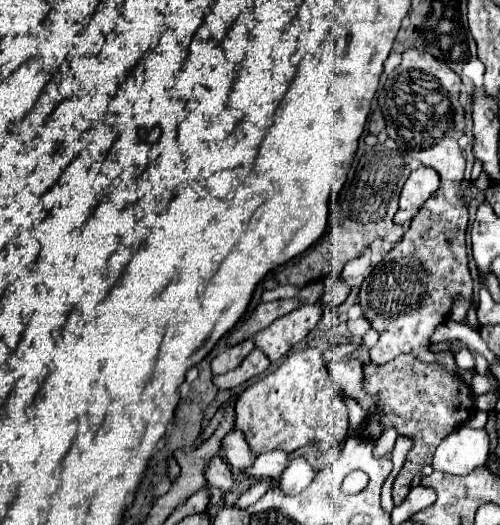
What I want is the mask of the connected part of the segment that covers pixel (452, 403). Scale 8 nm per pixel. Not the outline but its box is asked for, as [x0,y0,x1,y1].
[356,355,476,505]

